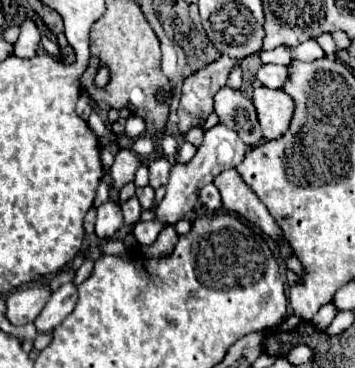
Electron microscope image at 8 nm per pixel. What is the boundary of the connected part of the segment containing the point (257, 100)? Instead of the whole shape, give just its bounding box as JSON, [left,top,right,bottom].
[252,87,294,141]

